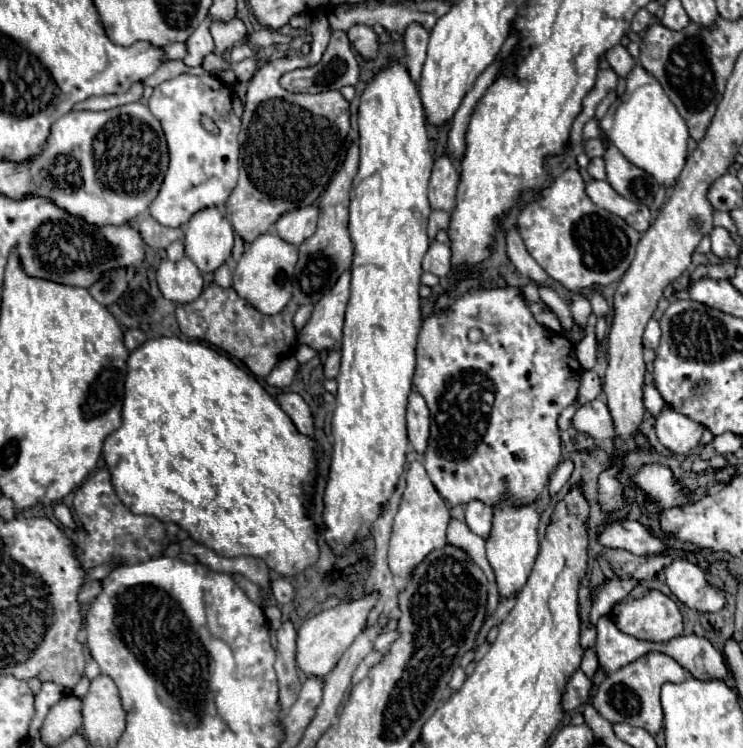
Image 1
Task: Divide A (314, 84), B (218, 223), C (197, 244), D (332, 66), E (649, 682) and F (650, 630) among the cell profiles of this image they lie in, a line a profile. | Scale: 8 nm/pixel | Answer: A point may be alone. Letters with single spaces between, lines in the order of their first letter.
A D
B C
E
F

